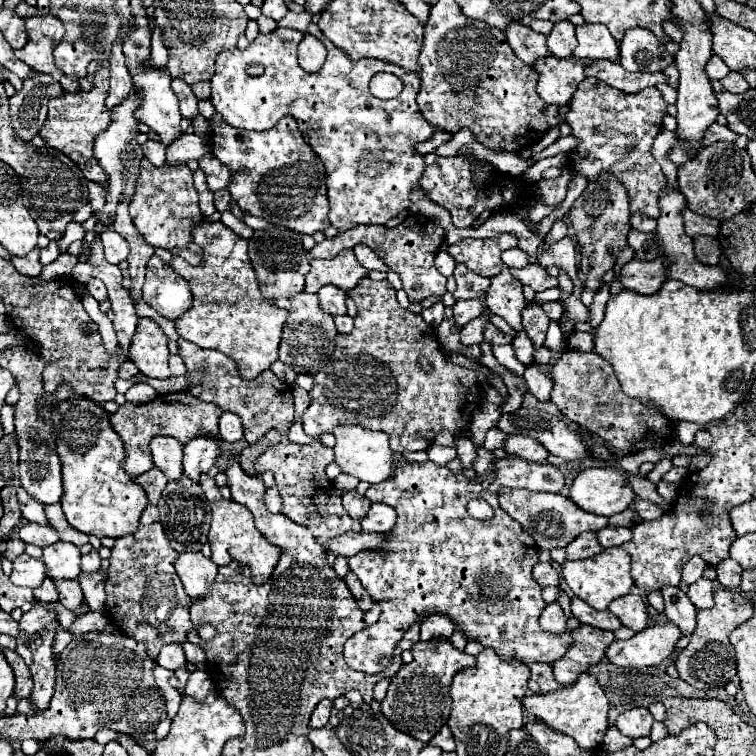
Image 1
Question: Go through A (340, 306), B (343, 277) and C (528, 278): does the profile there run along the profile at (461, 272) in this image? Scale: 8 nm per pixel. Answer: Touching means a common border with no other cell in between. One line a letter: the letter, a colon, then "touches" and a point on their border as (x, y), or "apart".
A: apart
B: apart
C: apart

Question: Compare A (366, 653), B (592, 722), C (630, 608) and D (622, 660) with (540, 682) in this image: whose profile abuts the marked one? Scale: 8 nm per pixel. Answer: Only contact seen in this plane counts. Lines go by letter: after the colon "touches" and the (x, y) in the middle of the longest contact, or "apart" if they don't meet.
A: touches (540, 662)
B: touches (544, 693)
C: apart
D: apart

